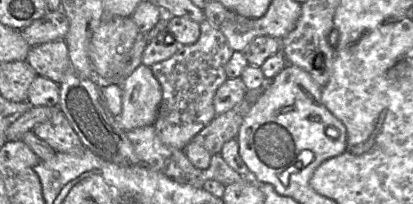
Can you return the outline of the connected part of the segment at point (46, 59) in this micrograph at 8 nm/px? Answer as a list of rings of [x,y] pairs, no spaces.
[[[64,39],[32,46],[26,62],[37,75],[60,84],[70,66],[68,46]]]

